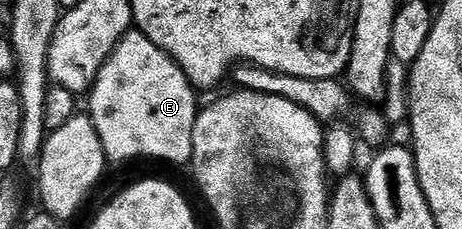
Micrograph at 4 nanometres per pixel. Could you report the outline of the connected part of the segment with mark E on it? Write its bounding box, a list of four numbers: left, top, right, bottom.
[88,30,200,164]

